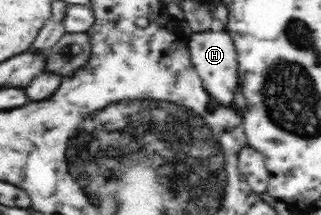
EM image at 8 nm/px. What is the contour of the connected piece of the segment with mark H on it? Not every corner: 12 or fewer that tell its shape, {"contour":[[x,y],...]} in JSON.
{"contour":[[224,29],[189,37],[191,62],[216,104],[230,107],[237,53]]}

